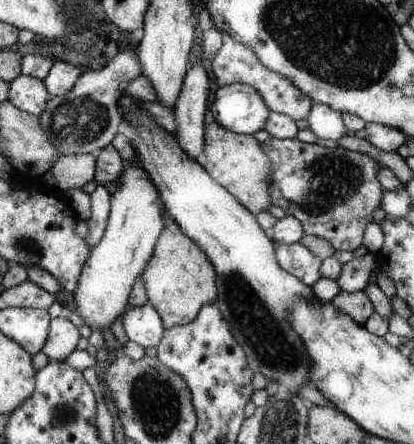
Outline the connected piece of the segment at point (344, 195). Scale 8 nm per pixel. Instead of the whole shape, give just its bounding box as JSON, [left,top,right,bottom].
[264,138,386,252]

